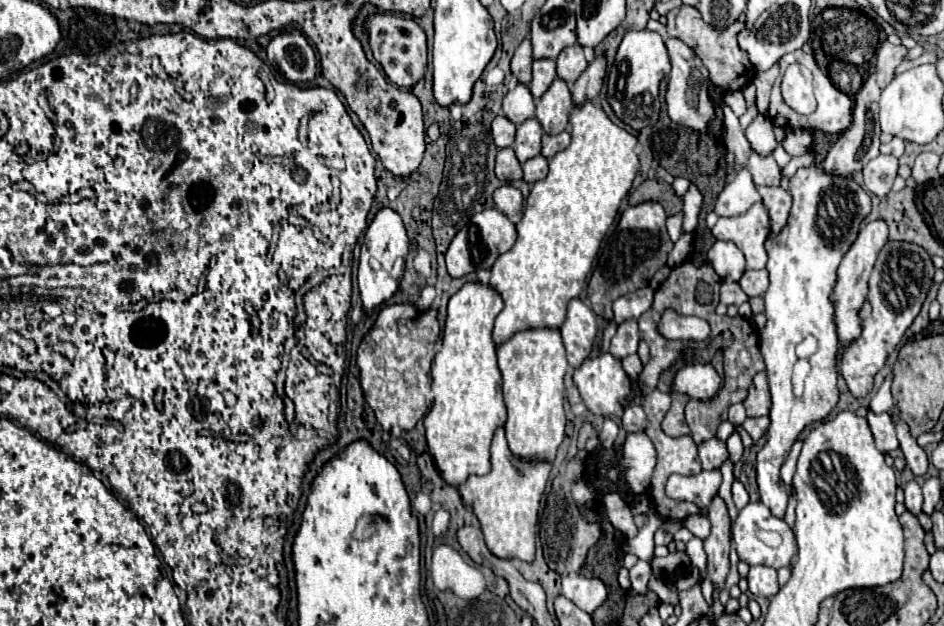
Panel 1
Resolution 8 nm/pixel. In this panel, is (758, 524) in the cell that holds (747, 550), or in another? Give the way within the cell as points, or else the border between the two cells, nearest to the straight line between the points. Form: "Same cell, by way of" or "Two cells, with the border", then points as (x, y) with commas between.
Same cell, by way of (748, 523), (752, 514)

